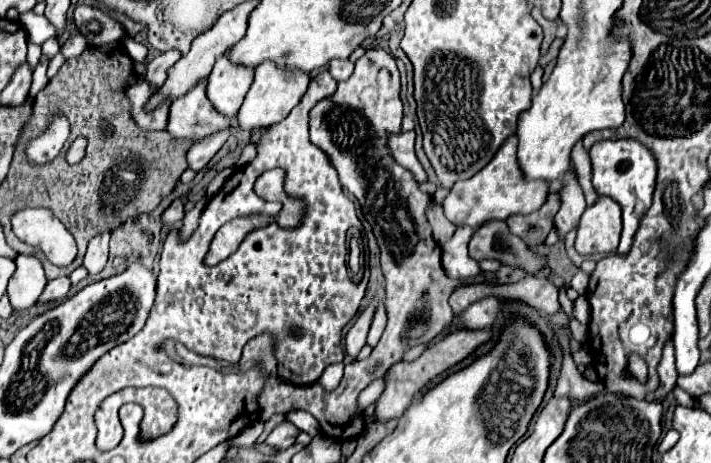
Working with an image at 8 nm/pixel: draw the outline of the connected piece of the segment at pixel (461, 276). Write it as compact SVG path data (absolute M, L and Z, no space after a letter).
M467 226L457 228L453 238L447 240L445 246L441 246L445 274L453 280L471 280L473 276L481 274L479 262L473 262L467 254L467 244L469 244L471 236L473 236L471 228L467 228Z

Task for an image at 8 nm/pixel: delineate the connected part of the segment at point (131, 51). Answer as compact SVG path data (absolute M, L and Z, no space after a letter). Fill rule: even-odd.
M125 38L123 44L125 44L125 48L127 48L127 54L129 54L133 60L137 60L137 62L143 62L143 60L145 60L147 48L145 48L143 44L139 44L139 42L131 40L131 38Z

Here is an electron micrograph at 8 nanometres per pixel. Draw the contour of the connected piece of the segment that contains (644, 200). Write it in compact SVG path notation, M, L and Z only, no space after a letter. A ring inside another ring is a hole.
M601 140L591 148L591 162L593 162L593 186L597 194L613 198L623 210L623 236L629 238L629 246L633 234L639 226L641 216L651 206L651 196L655 190L655 174L657 164L653 154L637 140Z

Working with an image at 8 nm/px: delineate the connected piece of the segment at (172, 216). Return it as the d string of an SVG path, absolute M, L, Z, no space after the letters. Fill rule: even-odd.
M176 198L171 206L161 214L161 222L163 222L165 226L173 226L173 224L182 221L184 216L184 204L179 198Z

